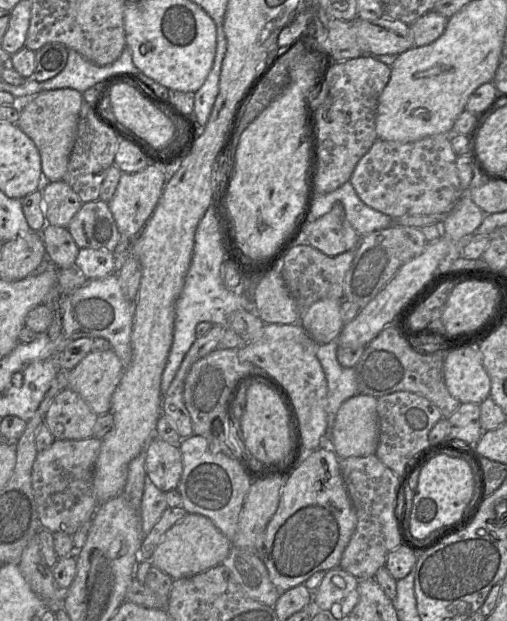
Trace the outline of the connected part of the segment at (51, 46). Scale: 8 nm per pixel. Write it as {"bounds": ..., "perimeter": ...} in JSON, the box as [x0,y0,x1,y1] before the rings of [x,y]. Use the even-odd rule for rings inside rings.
{"bounds":[30,43,68,82],"perimeter":[[[48,43],[36,51],[35,71],[30,79],[44,82],[57,76],[67,64],[68,48],[61,43]]]}

